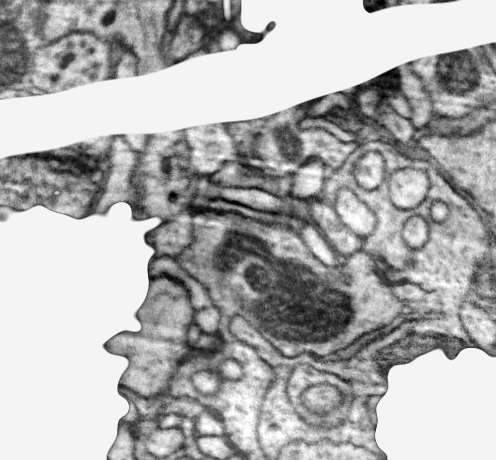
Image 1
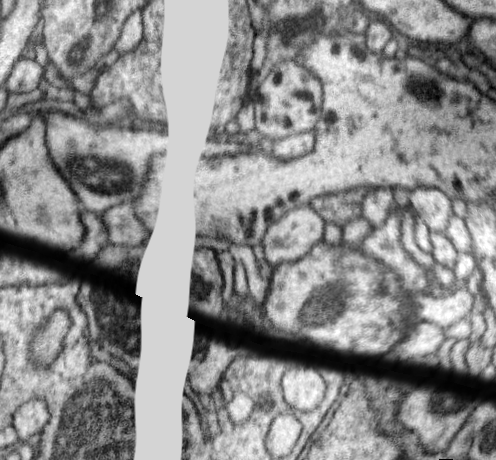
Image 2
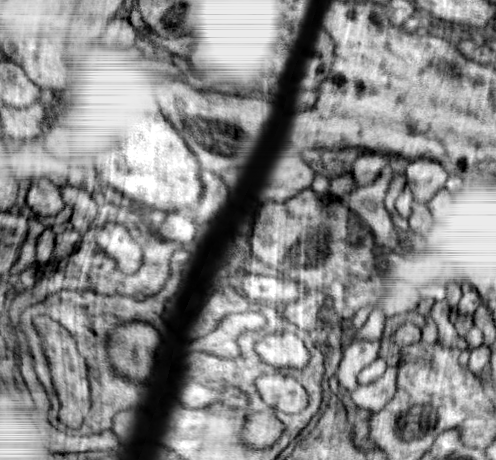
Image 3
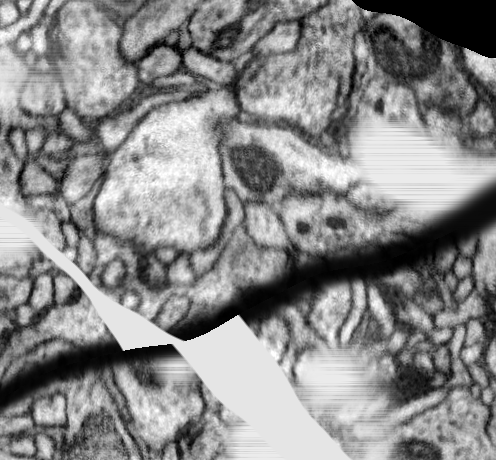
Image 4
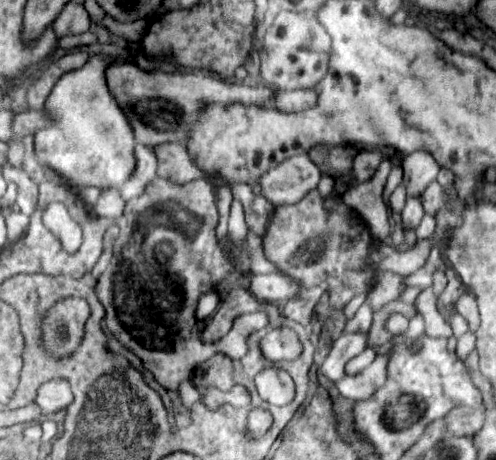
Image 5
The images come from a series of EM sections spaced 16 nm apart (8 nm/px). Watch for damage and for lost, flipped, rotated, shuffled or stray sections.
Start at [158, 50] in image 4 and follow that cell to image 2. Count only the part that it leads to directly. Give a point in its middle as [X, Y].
[25, 76]

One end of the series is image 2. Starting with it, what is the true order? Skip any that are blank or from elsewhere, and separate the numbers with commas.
2, 3, 5, 1, 4

